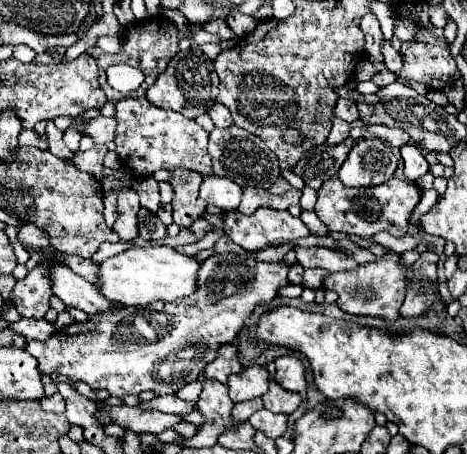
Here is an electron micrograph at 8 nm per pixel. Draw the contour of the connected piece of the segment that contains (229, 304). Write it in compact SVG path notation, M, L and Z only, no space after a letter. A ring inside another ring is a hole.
M213 254L201 262L197 272L197 290L175 302L153 302L147 306L117 306L107 312L89 314L87 322L73 322L57 330L49 340L27 340L27 352L37 358L43 374L59 372L73 380L87 382L93 390L105 388L111 396L139 394L153 390L157 394L175 394L185 384L197 380L205 366L217 356L217 350L231 344L245 324L247 316L259 304L267 304L277 296L277 290L287 284L289 268L283 262L259 262L237 254Z

